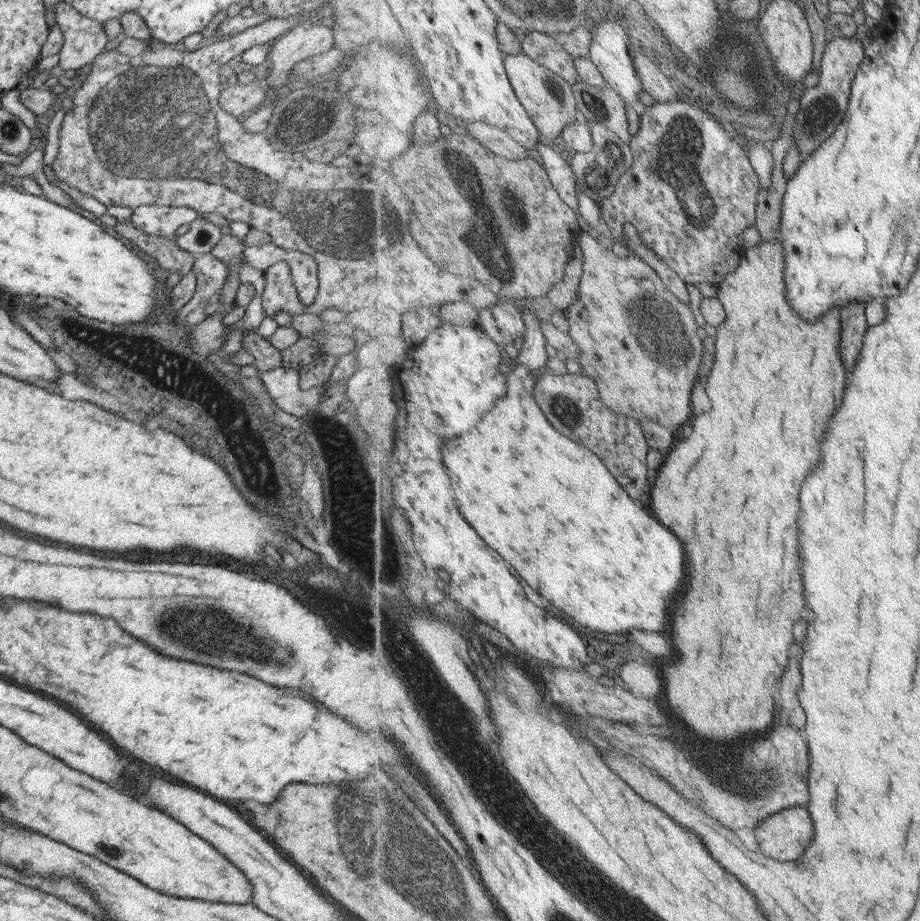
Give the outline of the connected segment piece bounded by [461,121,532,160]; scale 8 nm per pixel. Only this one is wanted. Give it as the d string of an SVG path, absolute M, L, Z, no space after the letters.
M477 121L461 122L467 134L496 155L511 159L524 159L532 155L520 142L496 126Z

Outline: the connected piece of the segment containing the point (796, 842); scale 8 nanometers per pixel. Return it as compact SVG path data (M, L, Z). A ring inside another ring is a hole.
M789 807L755 828L755 838L765 857L791 862L809 846L813 838L813 820L807 808Z

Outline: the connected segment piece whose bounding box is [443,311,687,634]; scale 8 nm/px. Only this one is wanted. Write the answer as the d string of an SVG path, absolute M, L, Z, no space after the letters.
M523 312L528 329L514 365L506 369L508 389L500 398L500 401L497 401L495 408L487 411L485 416L481 418L479 426L475 426L469 434L465 434L461 438L453 437L444 444L444 463L453 483L457 506L461 510L461 514L467 516L466 519L469 520L469 524L475 526L475 530L481 534L481 538L485 538L485 542L489 542L489 546L493 546L497 552L501 552L503 558L521 574L521 578L525 582L529 582L541 596L545 596L547 600L551 600L557 606L557 608L553 608L555 612L561 610L565 617L569 616L581 626L587 626L587 628L591 628L591 631L601 630L601 632L607 632L607 634L617 634L617 632L627 634L631 630L663 632L667 628L667 622L669 622L669 606L673 604L675 594L681 590L683 580L687 578L685 576L685 550L683 550L683 544L671 530L667 530L659 520L655 520L651 514L647 514L643 508L639 508L631 500L631 496L615 480L616 475L609 470L609 467L595 451L591 452L587 446L581 446L581 444L573 442L571 438L565 438L547 420L547 416L539 408L540 404L535 396L536 386L539 382L539 377L535 378L535 372L539 372L547 366L547 358L552 352L547 342L545 342L543 332L541 332L541 320L531 312Z

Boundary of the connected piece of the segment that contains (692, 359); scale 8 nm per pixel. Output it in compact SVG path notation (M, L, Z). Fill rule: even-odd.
M589 230L579 234L578 244L583 252L583 271L578 297L566 320L567 333L579 348L575 361L581 367L581 375L597 382L602 400L615 412L633 417L641 424L655 421L675 432L687 420L693 422L693 386L701 382L701 370L705 370L705 358L709 358L709 346L701 338L703 328L693 306L669 290L661 277L635 254L621 258L621 254L602 247Z

